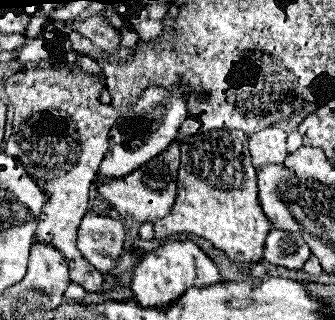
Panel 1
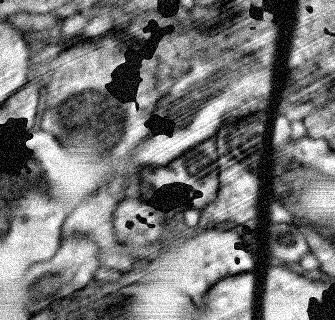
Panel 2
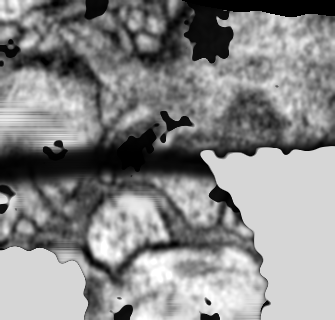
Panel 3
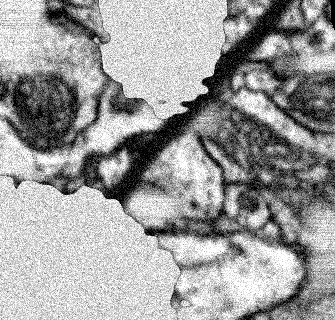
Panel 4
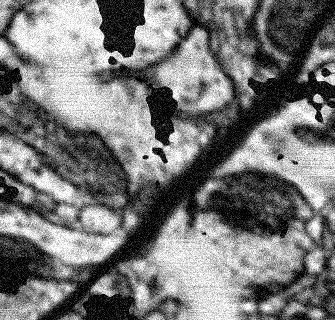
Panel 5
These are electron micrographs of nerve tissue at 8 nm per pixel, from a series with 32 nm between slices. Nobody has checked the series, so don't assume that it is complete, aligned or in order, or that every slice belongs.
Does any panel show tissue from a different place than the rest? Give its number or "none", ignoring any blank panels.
none

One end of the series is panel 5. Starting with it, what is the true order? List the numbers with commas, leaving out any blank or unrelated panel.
5, 4, 2, 3, 1

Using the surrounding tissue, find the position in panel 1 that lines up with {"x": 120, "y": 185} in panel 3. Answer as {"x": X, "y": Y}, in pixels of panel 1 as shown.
{"x": 163, "y": 239}

